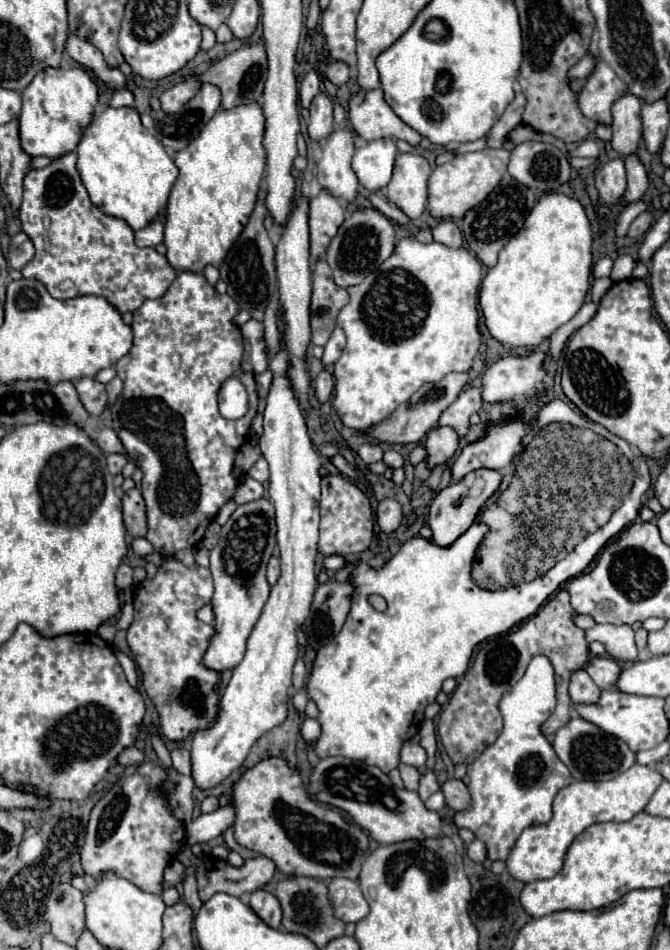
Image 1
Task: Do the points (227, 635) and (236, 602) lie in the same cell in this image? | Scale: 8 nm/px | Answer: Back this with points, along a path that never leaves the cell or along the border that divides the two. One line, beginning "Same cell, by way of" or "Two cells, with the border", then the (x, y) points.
Same cell, by way of (232, 619)

